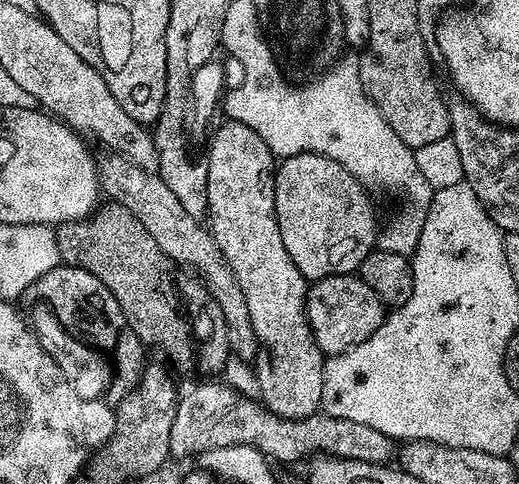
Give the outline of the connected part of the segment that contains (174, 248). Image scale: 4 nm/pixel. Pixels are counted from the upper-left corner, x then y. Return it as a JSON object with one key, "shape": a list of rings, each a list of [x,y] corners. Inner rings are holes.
{"shape":[[[108,153],[105,156],[105,159],[101,158],[98,163],[103,194],[111,202],[130,209],[130,213],[134,213],[134,217],[138,217],[138,221],[142,221],[142,225],[146,225],[146,233],[150,233],[150,237],[154,237],[154,241],[158,241],[158,249],[162,249],[162,253],[166,253],[166,257],[172,260],[173,264],[180,266],[181,263],[184,266],[181,268],[187,269],[203,279],[206,289],[210,289],[214,301],[218,301],[218,309],[222,309],[222,317],[226,317],[229,352],[241,361],[249,361],[248,359],[254,358],[256,351],[258,355],[254,324],[250,321],[250,308],[246,306],[246,296],[242,294],[242,285],[238,285],[238,277],[234,277],[234,269],[230,269],[226,257],[222,257],[222,249],[218,249],[211,230],[201,220],[190,217],[190,213],[186,213],[186,209],[182,209],[178,197],[174,197],[174,193],[170,193],[170,189],[166,189],[159,174],[143,171],[140,167],[135,167],[133,163],[115,153]]]}

